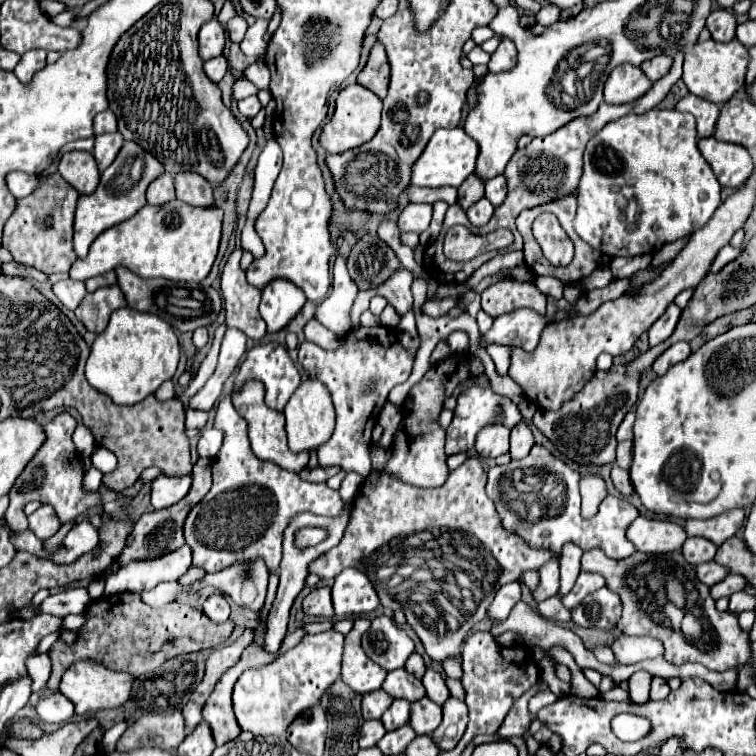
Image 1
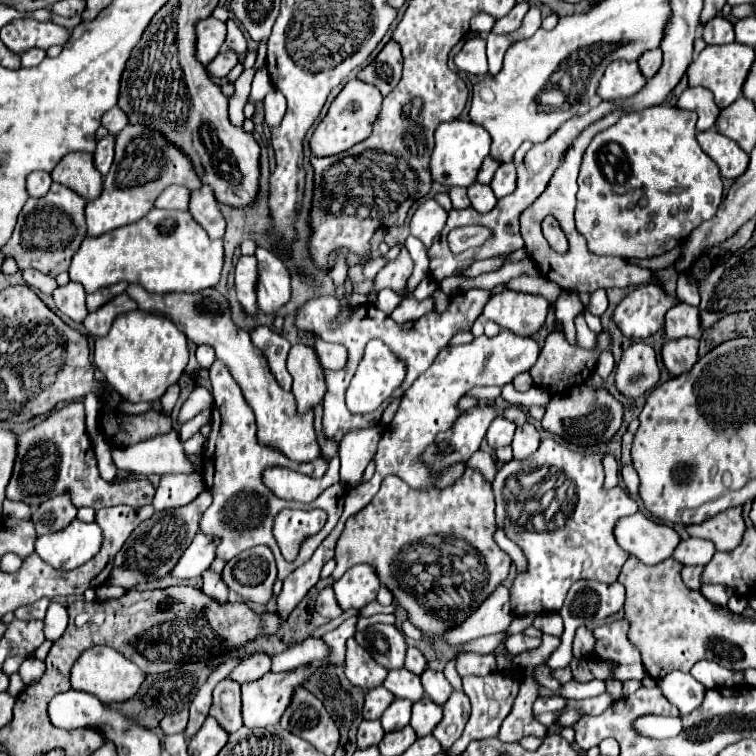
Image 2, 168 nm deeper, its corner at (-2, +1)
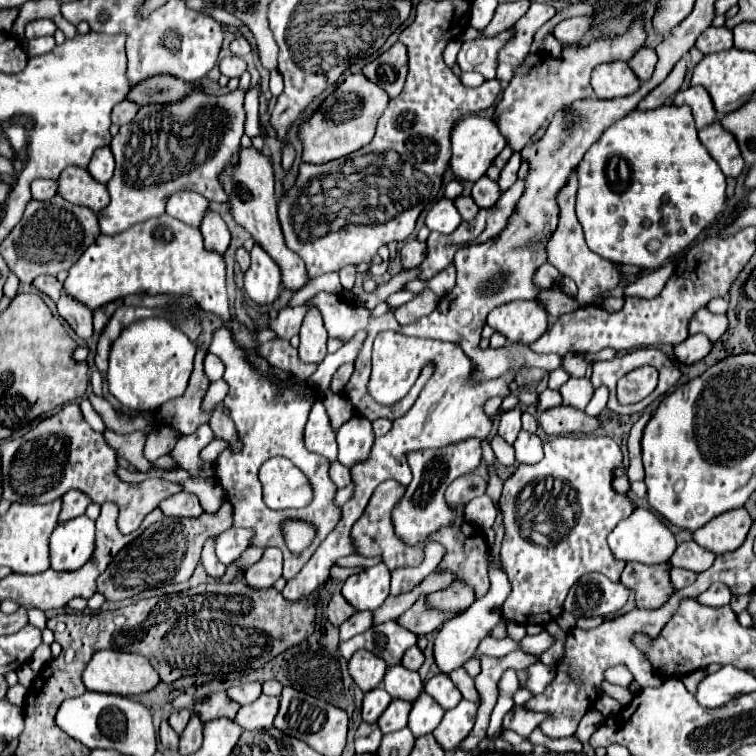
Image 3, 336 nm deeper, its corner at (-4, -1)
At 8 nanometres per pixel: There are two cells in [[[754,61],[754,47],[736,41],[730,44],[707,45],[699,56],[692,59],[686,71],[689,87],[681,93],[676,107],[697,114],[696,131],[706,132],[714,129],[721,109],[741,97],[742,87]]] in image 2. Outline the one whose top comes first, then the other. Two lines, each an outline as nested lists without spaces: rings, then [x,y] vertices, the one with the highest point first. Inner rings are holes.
[[[732,42],[722,45],[707,45],[699,56],[692,59],[686,76],[689,87],[707,88],[713,93],[714,101],[720,109],[730,106],[742,95],[742,87],[747,79],[749,69],[755,61],[754,47]]]
[[[688,87],[681,93],[676,107],[695,112],[698,116],[696,131],[706,132],[714,129],[715,121],[721,112],[714,101],[713,93],[703,87]]]

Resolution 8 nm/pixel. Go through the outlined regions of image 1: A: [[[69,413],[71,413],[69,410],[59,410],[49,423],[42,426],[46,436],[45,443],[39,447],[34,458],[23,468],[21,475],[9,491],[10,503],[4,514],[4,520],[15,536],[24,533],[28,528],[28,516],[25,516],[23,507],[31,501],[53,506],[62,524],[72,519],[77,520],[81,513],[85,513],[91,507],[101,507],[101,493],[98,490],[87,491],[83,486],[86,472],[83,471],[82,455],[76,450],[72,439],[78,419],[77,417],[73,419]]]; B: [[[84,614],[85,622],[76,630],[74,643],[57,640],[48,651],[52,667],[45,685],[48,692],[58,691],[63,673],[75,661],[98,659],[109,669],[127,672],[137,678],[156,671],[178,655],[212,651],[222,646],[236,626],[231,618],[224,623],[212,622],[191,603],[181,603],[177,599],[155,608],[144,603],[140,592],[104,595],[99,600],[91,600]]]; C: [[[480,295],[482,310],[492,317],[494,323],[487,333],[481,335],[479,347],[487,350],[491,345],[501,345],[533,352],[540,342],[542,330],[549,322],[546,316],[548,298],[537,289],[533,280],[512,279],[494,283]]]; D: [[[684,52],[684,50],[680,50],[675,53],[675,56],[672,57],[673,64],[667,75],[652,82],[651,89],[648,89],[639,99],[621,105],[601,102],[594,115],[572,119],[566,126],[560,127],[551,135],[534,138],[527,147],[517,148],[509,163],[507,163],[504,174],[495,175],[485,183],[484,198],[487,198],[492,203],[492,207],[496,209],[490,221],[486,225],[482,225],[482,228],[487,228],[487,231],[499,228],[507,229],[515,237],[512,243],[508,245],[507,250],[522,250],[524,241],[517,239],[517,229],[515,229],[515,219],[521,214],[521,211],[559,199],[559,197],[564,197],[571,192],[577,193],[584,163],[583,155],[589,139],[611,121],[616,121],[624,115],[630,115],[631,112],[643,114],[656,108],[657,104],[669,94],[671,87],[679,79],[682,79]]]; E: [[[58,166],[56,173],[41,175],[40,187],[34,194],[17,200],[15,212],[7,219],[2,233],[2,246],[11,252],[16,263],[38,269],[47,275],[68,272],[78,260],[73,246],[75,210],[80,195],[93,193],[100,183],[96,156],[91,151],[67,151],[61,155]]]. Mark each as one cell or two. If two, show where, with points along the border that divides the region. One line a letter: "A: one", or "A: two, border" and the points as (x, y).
A: one
B: one
C: two, border (545, 316), (538, 314), (533, 309), (523, 307), (504, 312), (493, 319)
D: two, border (504, 173), (507, 192), (503, 202), (496, 208)
E: two, border (57, 172), (69, 183), (80, 194)

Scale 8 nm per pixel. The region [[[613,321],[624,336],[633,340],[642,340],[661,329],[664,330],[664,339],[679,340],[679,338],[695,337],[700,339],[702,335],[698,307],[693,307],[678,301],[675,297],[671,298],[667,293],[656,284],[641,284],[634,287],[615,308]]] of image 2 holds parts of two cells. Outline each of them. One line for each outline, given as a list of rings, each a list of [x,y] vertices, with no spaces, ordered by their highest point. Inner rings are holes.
[[[641,284],[634,287],[615,308],[613,321],[624,336],[642,340],[664,329],[664,316],[678,303],[656,284]]]
[[[678,301],[669,307],[664,316],[664,339],[679,340],[679,338],[695,337],[702,335],[698,307],[693,307]]]

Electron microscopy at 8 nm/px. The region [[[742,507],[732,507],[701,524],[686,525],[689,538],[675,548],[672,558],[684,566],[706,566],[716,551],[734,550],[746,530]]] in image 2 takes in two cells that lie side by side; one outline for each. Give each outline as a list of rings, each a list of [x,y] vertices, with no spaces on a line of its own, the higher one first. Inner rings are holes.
[[[732,507],[708,518],[701,524],[686,525],[689,537],[697,537],[713,542],[716,551],[734,550],[742,542],[746,530],[742,507]]]
[[[689,537],[682,540],[675,548],[672,558],[678,559],[684,566],[706,566],[716,552],[715,545],[709,540],[697,537]]]

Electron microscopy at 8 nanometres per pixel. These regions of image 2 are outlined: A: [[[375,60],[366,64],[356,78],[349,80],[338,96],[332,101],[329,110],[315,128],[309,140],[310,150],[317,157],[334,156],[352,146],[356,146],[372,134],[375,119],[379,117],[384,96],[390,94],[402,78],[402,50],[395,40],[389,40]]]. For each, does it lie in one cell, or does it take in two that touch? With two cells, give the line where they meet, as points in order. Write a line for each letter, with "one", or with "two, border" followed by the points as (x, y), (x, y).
A: two, border (356, 78), (374, 85), (383, 97)

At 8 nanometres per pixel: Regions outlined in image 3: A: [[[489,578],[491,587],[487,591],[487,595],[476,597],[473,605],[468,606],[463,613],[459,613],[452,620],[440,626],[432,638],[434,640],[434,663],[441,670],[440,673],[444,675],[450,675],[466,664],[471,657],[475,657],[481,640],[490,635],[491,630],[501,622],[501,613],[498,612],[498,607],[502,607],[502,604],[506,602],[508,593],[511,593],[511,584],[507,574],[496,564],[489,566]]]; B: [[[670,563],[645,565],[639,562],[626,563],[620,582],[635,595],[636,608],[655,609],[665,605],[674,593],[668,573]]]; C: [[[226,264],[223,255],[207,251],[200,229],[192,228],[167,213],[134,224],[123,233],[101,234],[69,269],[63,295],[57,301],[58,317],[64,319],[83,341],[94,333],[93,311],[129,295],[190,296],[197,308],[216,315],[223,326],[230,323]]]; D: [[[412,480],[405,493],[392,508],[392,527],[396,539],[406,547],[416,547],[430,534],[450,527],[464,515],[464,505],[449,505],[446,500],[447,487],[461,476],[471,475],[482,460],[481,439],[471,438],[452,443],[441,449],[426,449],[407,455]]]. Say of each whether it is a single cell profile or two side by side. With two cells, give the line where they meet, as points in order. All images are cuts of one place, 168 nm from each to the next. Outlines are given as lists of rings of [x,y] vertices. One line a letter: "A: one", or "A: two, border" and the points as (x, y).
A: one
B: one
C: two, border (63, 294), (69, 295), (92, 311)
D: one

